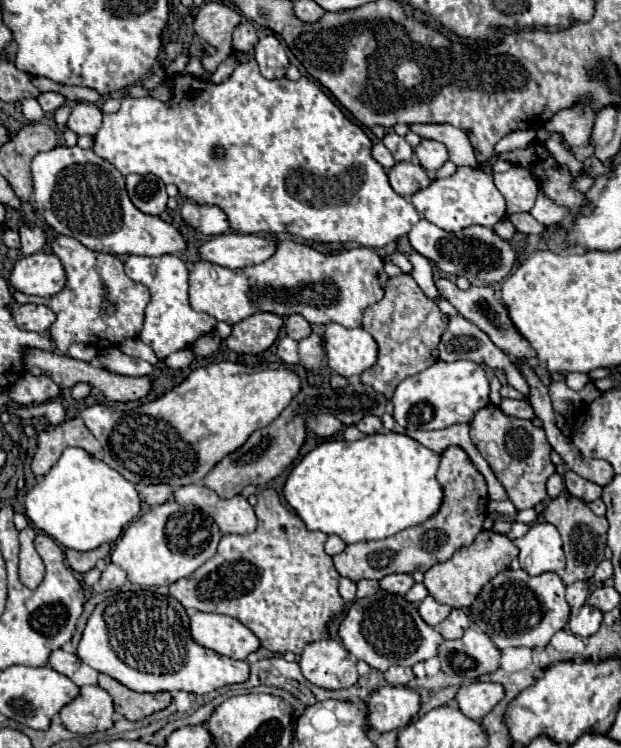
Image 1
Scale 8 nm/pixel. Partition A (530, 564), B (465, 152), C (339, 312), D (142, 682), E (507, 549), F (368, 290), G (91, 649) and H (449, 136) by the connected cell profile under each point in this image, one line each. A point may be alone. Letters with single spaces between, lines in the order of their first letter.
A
B H
C F
D G
E

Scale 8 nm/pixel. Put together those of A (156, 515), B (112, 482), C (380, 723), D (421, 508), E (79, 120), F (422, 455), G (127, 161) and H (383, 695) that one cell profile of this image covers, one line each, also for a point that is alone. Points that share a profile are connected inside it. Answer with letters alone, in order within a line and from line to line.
A
B
C H
D F
E
G

